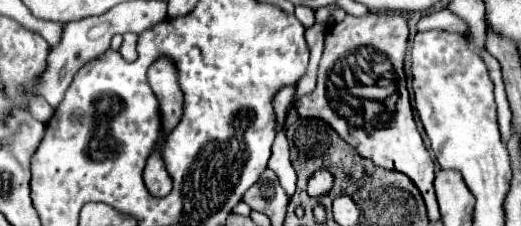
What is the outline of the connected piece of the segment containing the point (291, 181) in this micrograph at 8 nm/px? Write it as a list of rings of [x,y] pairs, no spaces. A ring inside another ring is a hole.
[[[281,129],[275,137],[273,143],[273,153],[269,159],[269,169],[275,171],[275,175],[279,177],[281,187],[287,191],[287,195],[295,193],[295,171],[293,165],[289,161],[289,143],[286,137],[285,129]]]

